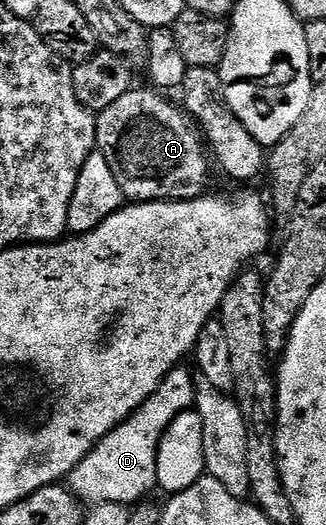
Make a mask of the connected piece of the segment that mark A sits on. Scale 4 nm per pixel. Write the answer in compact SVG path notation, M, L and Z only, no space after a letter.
M135 86L117 102L112 102L112 106L97 113L97 151L105 152L112 157L112 163L120 173L123 193L127 197L134 196L130 198L138 202L194 200L207 191L206 179L210 176L211 161L208 159L208 148L204 143L203 133L198 124L179 105L178 109L172 101L162 97L165 95L161 91L153 91L149 92L146 88Z

